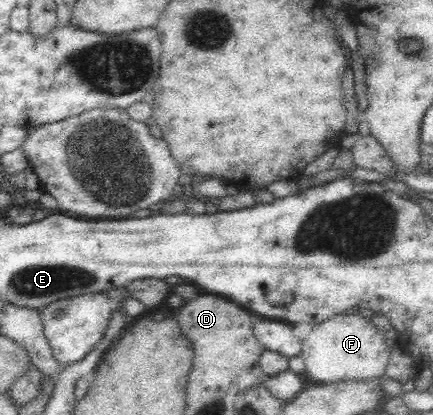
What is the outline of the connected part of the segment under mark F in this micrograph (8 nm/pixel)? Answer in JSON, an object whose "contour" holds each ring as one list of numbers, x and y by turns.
{"contour":[[338,314,316,324,302,339,301,354,306,375,321,384,378,380,385,375,391,356,385,332,378,329,369,318,359,314]]}

